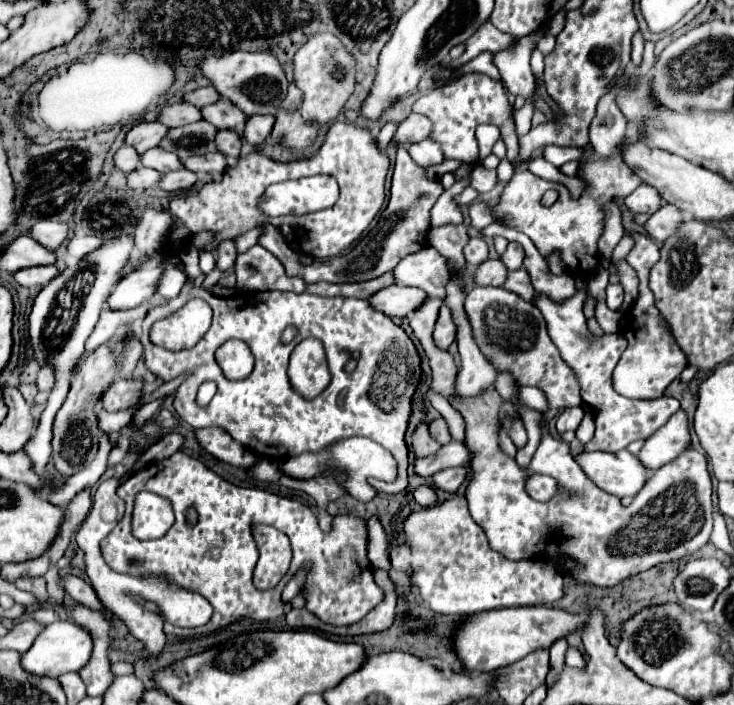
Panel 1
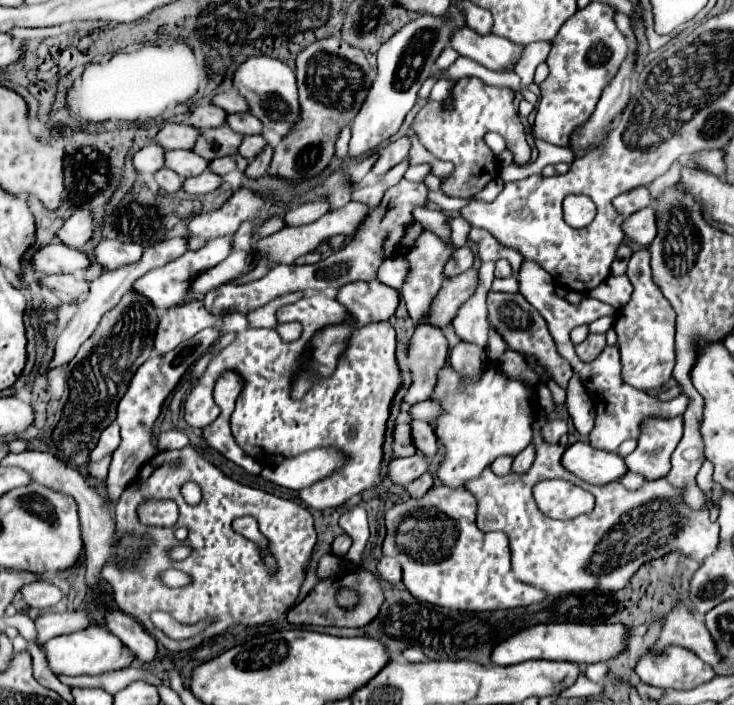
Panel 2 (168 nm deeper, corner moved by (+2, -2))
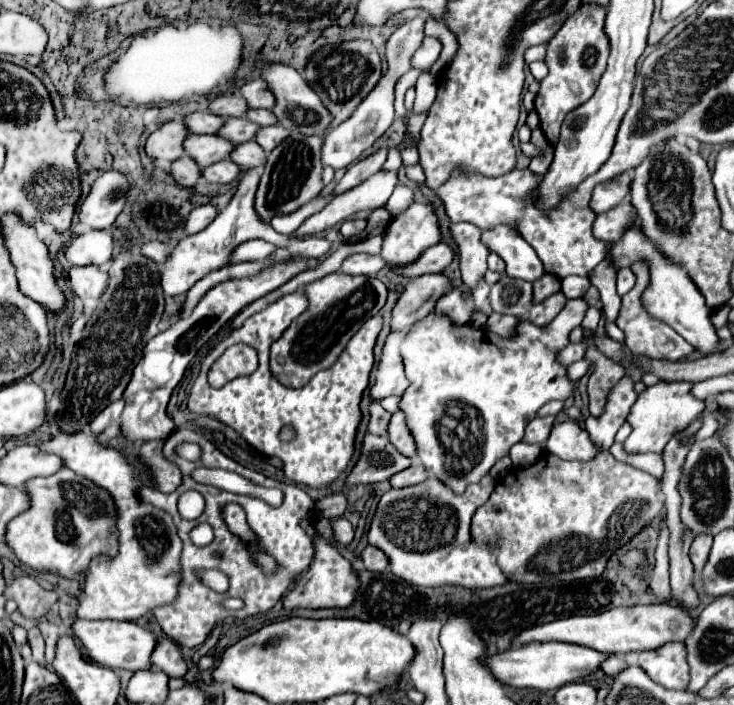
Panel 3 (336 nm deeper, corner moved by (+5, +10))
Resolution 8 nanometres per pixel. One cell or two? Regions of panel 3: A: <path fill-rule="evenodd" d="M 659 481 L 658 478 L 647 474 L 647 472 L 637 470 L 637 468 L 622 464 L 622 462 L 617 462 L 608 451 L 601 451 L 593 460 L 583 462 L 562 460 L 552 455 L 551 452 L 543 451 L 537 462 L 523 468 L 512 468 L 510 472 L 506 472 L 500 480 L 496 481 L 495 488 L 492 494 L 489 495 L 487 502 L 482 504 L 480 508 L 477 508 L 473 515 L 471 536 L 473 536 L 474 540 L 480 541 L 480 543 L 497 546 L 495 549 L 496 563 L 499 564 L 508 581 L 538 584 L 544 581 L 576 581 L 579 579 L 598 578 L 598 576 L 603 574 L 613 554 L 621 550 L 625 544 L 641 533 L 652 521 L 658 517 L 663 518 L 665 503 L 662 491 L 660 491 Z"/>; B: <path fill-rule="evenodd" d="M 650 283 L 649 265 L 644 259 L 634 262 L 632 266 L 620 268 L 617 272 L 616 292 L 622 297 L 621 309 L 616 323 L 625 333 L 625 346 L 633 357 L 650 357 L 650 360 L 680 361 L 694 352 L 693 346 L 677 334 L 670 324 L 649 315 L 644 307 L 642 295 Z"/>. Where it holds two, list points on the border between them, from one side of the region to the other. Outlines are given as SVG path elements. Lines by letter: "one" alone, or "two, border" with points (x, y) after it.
A: one
B: two, border (630, 266), (635, 276), (635, 281), (622, 297)

